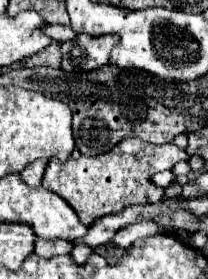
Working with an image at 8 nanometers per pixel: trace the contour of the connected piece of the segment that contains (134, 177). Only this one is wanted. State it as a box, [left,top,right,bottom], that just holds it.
[42,138,190,226]

